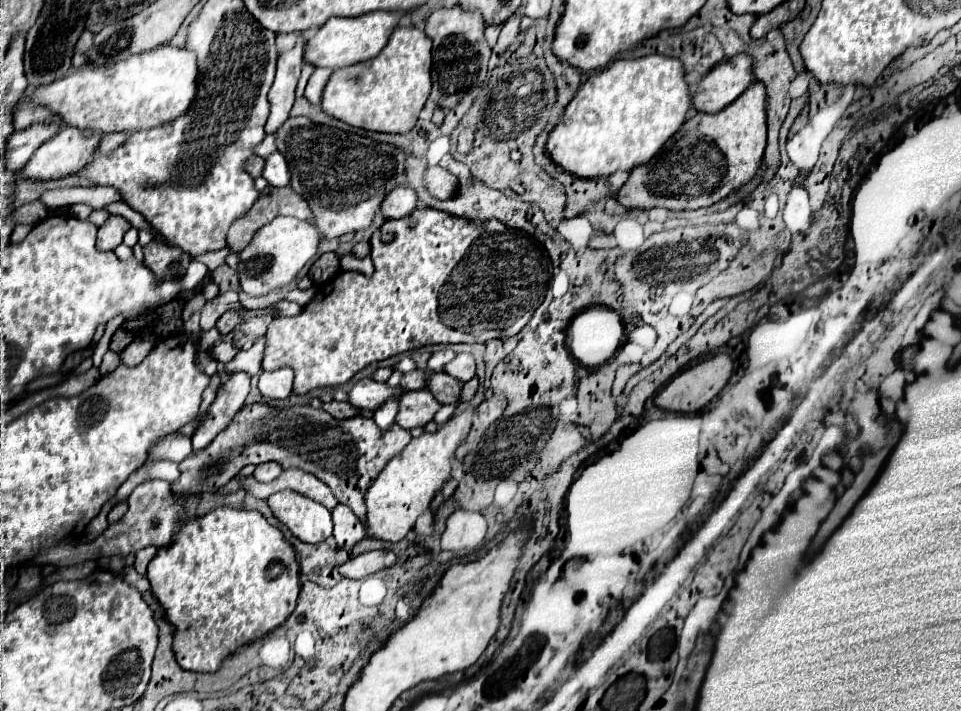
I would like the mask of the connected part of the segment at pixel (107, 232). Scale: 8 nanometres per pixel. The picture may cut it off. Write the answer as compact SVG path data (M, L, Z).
M110 216L106 220L106 224L100 226L100 230L98 230L96 248L102 250L102 252L116 250L122 244L122 236L128 228L130 228L130 224L122 216Z

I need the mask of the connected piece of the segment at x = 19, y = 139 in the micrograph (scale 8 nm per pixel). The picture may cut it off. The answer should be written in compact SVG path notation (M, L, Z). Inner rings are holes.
M56 118L52 124L36 124L22 132L14 132L6 144L6 166L16 174L24 168L28 158L36 152L36 146L52 138L60 130L62 120Z

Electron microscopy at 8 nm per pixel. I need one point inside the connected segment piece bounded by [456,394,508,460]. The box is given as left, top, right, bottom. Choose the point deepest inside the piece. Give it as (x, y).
(490, 410)

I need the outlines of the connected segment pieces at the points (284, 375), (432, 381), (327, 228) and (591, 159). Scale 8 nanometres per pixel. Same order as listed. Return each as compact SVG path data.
M282 368L276 372L262 372L258 380L258 390L266 400L284 400L293 389L294 372Z
M428 372L426 388L434 394L440 404L458 404L464 382L452 378L446 372Z
M304 116L290 118L278 132L278 150L290 166L290 186L308 200L316 228L324 238L338 238L346 232L366 230L380 202L394 190L396 178L404 174L406 152L392 144L382 144L366 136L320 126Z
M648 54L638 60L616 60L610 68L580 86L576 98L572 98L560 124L548 138L548 154L566 172L582 178L606 178L618 170L632 170L648 162L648 158L652 158L656 150L660 150L660 146L680 130L692 108L692 94L684 74L684 64L678 58L662 54Z

